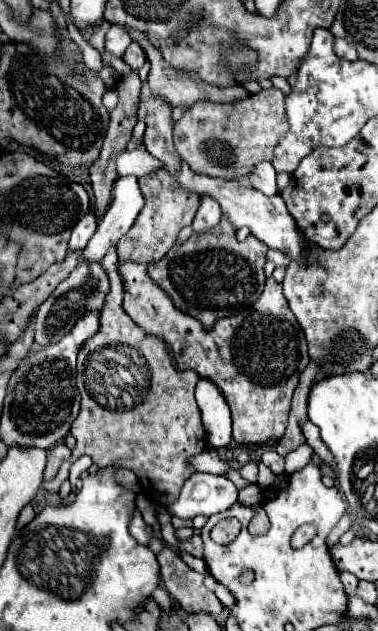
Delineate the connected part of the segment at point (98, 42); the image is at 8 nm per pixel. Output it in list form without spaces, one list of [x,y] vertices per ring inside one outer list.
[[[106,21],[98,23],[98,27],[94,29],[94,33],[88,37],[88,43],[92,47],[104,47],[104,35],[106,35],[108,29],[110,29],[110,23],[106,23]]]

